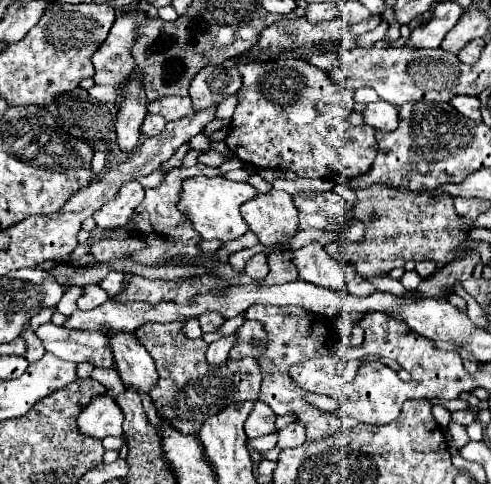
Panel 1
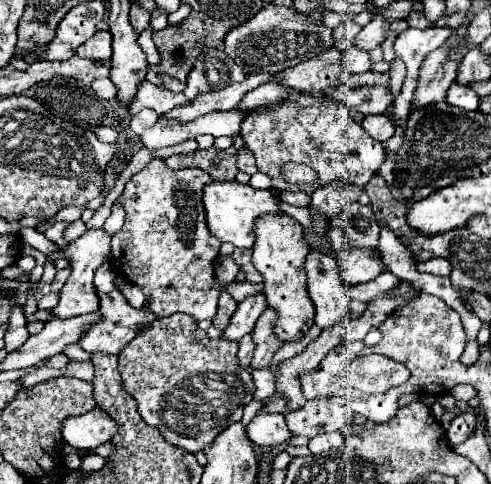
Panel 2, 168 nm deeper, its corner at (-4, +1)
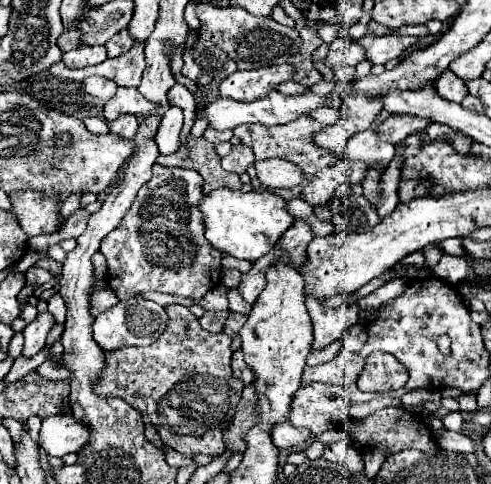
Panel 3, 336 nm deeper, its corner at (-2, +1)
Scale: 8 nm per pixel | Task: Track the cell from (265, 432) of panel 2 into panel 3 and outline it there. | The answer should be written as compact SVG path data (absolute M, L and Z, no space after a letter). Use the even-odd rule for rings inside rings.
M289 421L275 423L271 429L271 439L277 449L293 449L293 447L301 445L303 441L307 441L309 437L311 437L311 431L291 427Z

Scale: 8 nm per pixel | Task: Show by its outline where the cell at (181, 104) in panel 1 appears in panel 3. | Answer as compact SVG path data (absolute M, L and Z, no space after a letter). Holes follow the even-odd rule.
M117 87L115 97L105 103L103 115L105 115L105 119L115 121L123 113L131 113L131 115L141 117L141 115L151 113L151 109L155 109L155 105L151 105L151 101L147 101L137 89Z

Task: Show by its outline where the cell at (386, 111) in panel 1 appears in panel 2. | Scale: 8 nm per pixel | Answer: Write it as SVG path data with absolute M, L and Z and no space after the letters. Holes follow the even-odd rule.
M369 115L363 119L363 129L377 141L385 143L389 137L393 137L395 129L391 125L391 121L385 117L385 115Z

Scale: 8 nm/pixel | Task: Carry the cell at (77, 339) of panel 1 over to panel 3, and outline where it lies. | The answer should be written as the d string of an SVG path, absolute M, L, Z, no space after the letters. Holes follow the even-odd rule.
M133 297L129 301L119 301L115 307L99 313L93 323L93 335L103 351L115 351L129 345L151 345L163 333L165 321L167 313L161 305L145 297Z

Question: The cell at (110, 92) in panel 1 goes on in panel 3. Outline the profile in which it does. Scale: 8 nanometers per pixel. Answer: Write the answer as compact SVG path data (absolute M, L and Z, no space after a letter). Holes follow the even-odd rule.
M89 77L85 81L85 91L101 101L109 101L111 97L115 97L115 89L115 81L107 81L105 77Z

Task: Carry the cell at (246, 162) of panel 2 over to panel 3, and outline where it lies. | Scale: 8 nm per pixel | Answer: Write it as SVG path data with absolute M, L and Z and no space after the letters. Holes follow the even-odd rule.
M235 145L233 151L221 159L221 167L241 175L247 171L249 165L253 165L253 161L255 161L255 157L247 145Z

